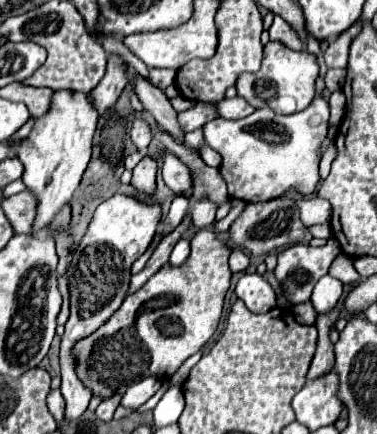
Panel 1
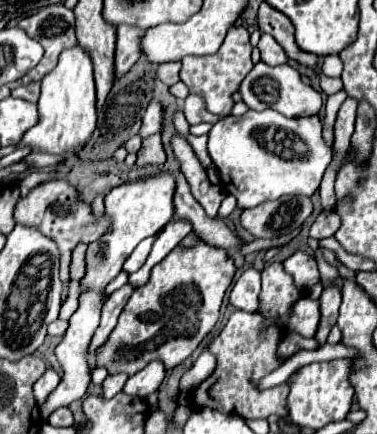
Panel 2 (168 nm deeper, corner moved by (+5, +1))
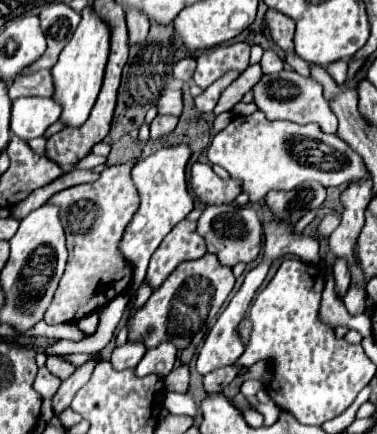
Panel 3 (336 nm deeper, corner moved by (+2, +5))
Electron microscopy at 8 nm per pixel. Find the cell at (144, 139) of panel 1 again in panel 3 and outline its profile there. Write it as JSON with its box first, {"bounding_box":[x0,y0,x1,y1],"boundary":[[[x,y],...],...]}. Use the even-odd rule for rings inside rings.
{"bounding_box":[157,90,183,116],"boundary":[[[167,90],[159,102],[157,102],[157,114],[171,114],[179,116],[183,110],[183,100],[181,100],[181,90]]]}

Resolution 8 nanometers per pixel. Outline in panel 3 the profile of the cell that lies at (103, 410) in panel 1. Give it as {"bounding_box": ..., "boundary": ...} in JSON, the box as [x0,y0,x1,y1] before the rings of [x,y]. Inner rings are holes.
{"bounding_box":[111,342,145,370],"boundary":[[[125,342],[123,346],[115,348],[111,354],[111,364],[115,370],[127,370],[137,368],[139,360],[145,354],[145,346],[141,342]]]}

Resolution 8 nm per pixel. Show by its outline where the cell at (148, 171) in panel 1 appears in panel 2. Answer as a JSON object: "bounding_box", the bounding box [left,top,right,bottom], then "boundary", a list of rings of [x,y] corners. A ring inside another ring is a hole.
{"bounding_box":[138,134,166,166],"boundary":[[[152,134],[142,142],[142,148],[138,152],[138,166],[146,166],[146,164],[162,164],[166,160],[164,154],[164,146],[160,140],[160,134]]]}

